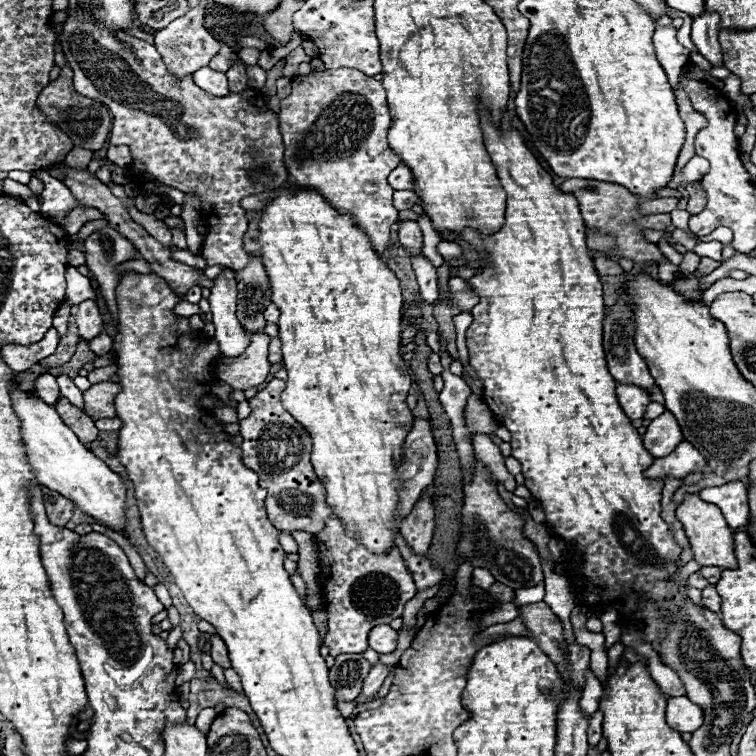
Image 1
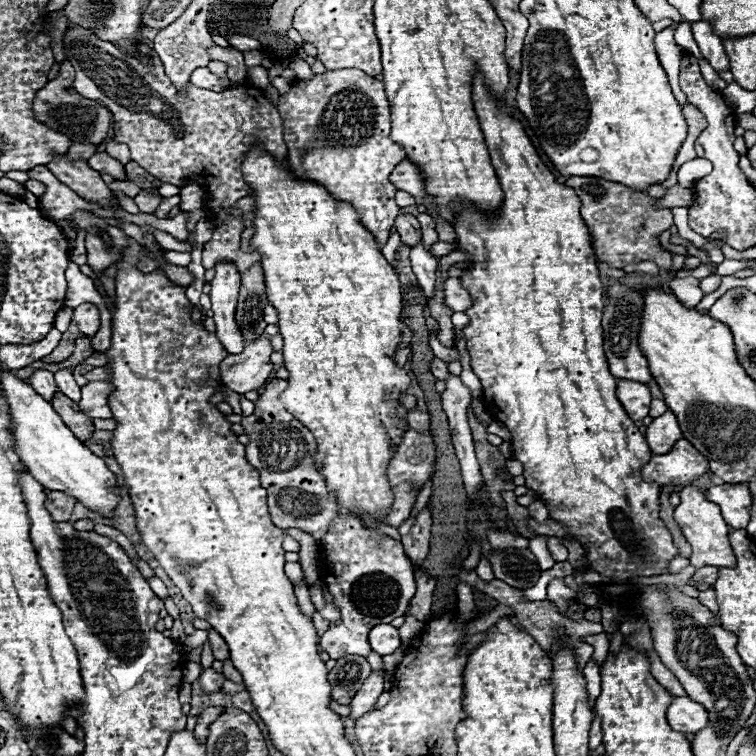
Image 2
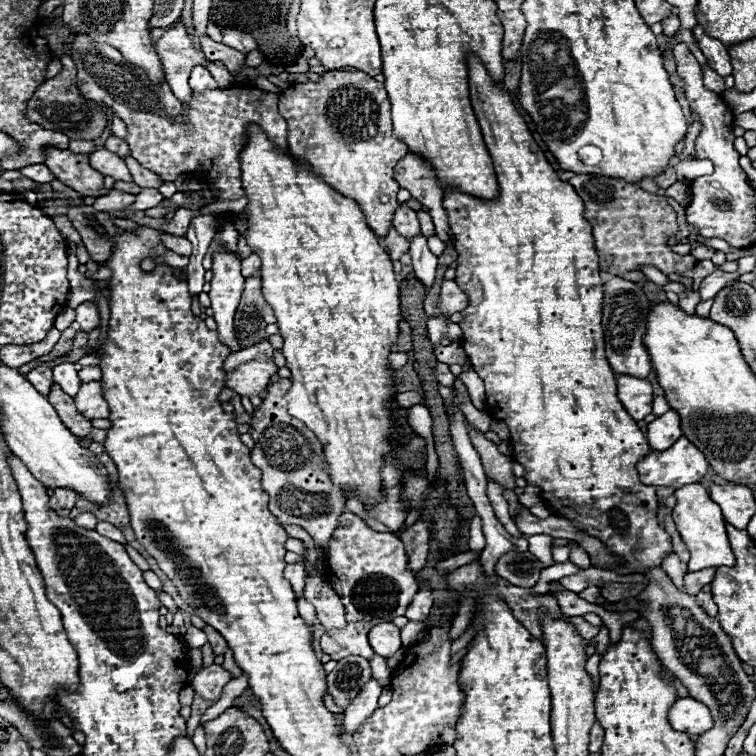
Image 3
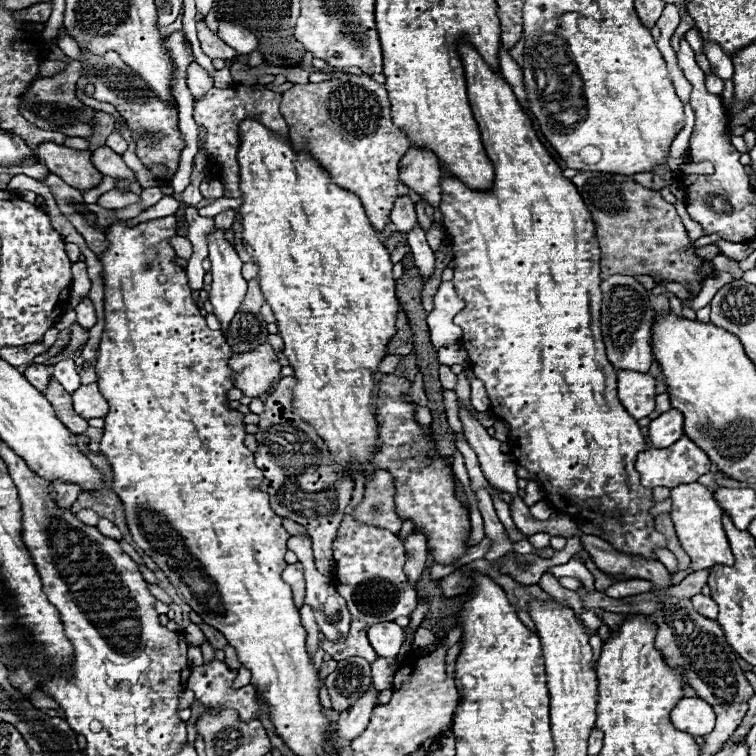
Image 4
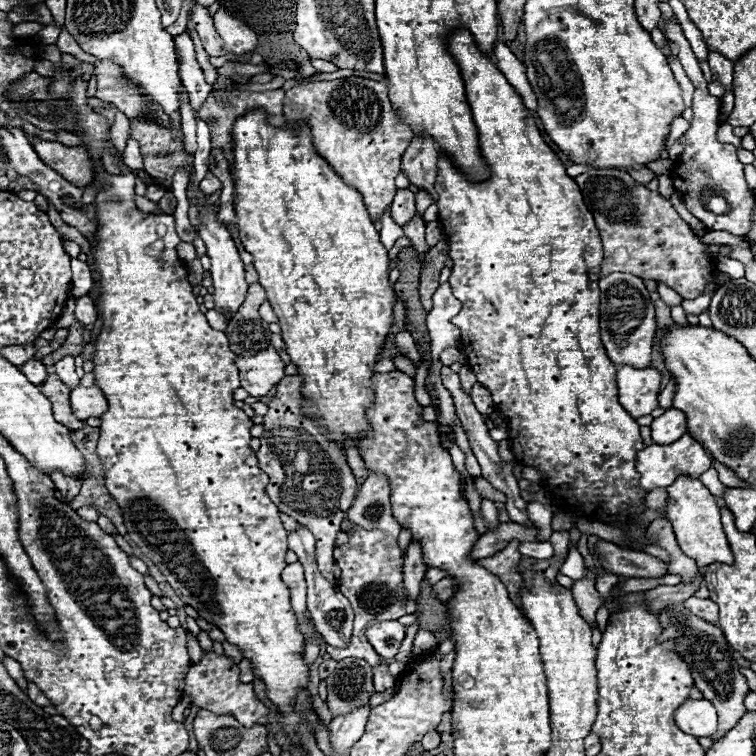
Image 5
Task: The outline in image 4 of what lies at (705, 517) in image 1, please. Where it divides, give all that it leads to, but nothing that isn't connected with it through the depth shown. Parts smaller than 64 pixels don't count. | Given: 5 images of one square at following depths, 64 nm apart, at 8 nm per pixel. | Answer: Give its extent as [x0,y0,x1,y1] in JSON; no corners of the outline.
[670,484,734,585]

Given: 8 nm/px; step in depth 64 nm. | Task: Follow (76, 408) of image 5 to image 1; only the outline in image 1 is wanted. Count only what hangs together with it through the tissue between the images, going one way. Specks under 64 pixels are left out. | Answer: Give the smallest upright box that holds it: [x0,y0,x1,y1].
[84,382,120,420]

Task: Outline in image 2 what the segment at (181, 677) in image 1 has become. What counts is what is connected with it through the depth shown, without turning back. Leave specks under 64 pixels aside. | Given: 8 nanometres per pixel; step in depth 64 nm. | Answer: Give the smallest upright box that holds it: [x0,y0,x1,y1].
[183,662,201,683]

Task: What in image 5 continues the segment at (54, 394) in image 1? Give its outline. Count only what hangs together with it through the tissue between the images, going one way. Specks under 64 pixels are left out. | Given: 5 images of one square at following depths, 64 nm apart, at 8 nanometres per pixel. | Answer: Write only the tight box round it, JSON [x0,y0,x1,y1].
[22,360,48,386]

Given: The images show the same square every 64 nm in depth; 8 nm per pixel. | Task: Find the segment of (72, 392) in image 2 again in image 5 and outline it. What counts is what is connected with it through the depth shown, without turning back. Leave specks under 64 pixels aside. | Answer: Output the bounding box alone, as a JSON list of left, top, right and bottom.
[54,356,80,390]

